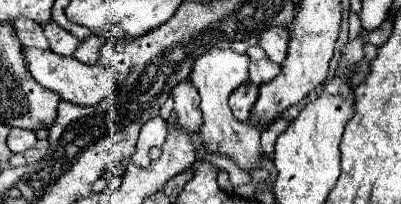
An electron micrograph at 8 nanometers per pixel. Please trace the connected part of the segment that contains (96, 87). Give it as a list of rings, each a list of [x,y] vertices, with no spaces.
[[[23,47],[23,57],[25,57],[29,73],[41,87],[57,91],[61,95],[61,99],[77,103],[77,105],[95,105],[95,103],[103,101],[117,85],[115,75],[105,71],[99,63],[83,65],[75,57],[61,57],[53,51],[41,51],[35,47]]]

